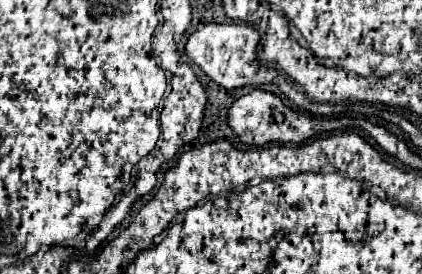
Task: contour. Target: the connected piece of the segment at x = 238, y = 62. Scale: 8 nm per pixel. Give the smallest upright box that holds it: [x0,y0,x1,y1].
[186,23,260,89]

